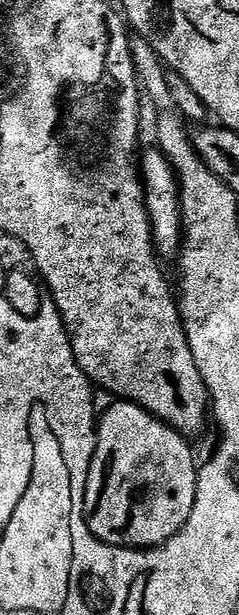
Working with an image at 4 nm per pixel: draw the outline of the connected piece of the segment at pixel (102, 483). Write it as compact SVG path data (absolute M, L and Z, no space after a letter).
M122 399L114 402L116 405L111 405L103 413L103 418L100 416L97 421L95 430L95 453L91 457L91 466L85 475L87 481L87 490L82 490L81 493L81 508L87 519L87 526L91 534L98 541L104 541L110 545L120 545L122 549L153 549L157 545L164 545L169 538L177 535L177 531L181 531L181 527L185 527L185 519L189 519L189 515L193 511L193 503L197 495L197 479L199 478L199 469L197 461L195 465L195 453L191 450L191 445L186 436L172 429L166 421L160 421L158 417L154 417L146 409L142 409L140 405L135 405L131 401Z

